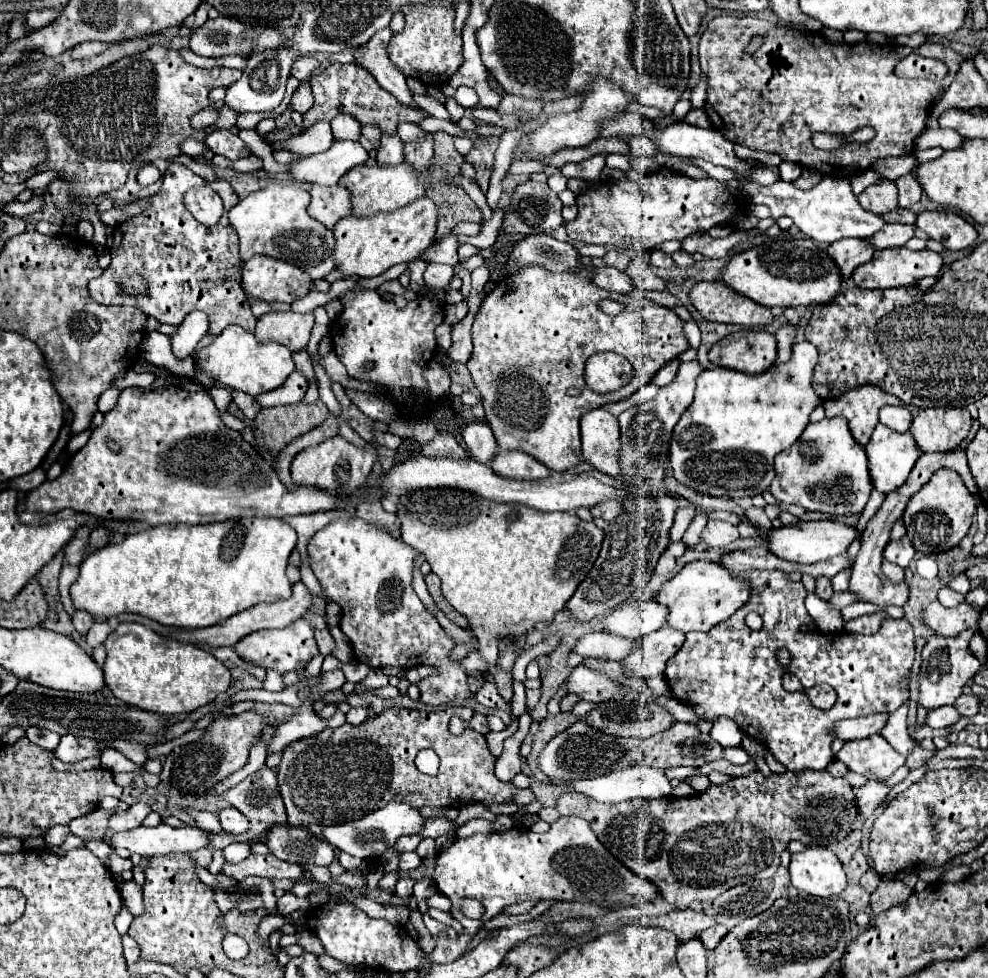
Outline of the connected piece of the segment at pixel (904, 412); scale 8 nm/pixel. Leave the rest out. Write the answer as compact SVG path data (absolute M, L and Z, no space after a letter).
M898 405L898 407L882 407L880 409L880 423L894 429L894 431L908 431L910 423L912 423L912 413L908 407Z

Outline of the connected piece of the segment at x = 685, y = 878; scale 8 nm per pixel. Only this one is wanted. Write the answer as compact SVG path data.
M760 771L756 773L750 773L746 777L736 777L732 779L730 783L724 783L724 785L710 785L706 791L702 793L696 793L692 797L662 797L662 799L632 799L632 801L624 801L624 803L616 803L616 805L608 805L608 803L598 803L594 799L588 799L580 793L564 793L558 797L558 803L556 803L556 809L560 815L576 815L576 817L582 817L590 823L592 831L596 833L598 841L616 857L624 863L624 867L628 867L630 871L646 877L648 881L652 881L658 889L658 895L662 899L666 899L668 903L672 903L674 907L678 909L686 909L692 901L708 901L708 899L714 899L718 897L720 893L740 885L740 883L748 883L748 881L754 881L754 879L768 879L774 875L774 871L778 869L780 865L780 853L784 851L786 843L790 839L796 839L804 845L826 845L828 841L838 841L842 839L850 829L848 825L854 821L854 817L858 815L856 811L856 805L854 805L854 795L852 795L852 789L850 785L844 781L844 779L836 779L832 775L828 775L828 771L802 771L802 773L784 773L784 775L772 775L770 779L764 777Z

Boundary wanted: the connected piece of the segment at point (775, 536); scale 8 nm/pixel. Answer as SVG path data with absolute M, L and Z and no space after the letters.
M800 521L794 525L784 525L768 533L768 551L778 559L792 563L816 563L840 555L856 539L854 527L846 527L836 521Z

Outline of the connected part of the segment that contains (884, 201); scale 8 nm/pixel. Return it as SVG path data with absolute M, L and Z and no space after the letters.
M880 179L860 193L860 205L872 213L886 213L898 207L898 189L890 179Z

